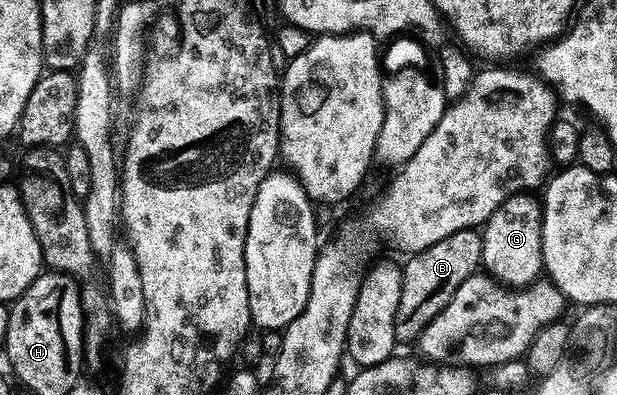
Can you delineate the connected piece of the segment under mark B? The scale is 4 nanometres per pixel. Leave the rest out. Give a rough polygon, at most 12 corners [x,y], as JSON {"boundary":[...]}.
{"boundary":[[468,228],[401,268],[398,341],[416,341],[481,268]]}

